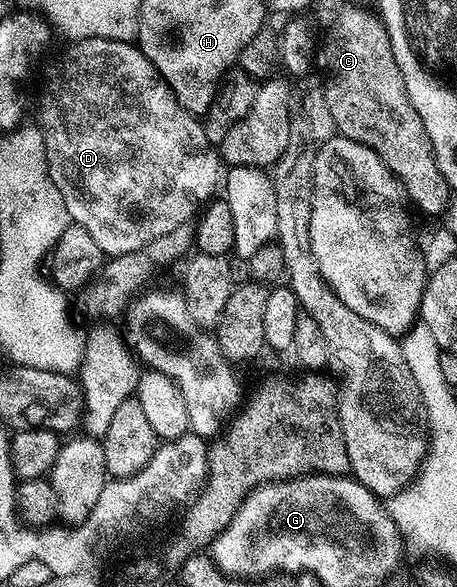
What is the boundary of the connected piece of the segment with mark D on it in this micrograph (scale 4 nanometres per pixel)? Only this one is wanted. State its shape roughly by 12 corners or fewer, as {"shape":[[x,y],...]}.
{"shape":[[75,40],[38,126],[69,220],[134,253],[222,160],[135,42]]}

